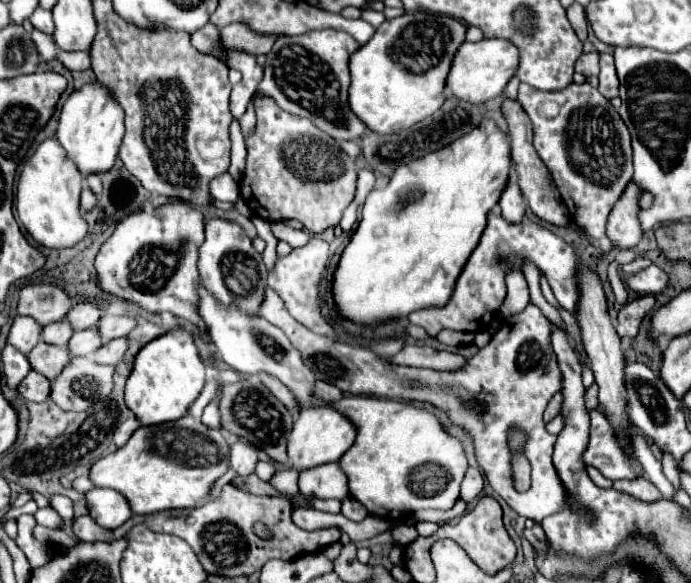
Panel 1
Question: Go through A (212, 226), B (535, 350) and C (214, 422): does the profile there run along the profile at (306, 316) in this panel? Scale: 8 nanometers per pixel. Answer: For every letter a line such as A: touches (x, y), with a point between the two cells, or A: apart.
A: touches (267, 278)
B: touches (294, 317)
C: apart

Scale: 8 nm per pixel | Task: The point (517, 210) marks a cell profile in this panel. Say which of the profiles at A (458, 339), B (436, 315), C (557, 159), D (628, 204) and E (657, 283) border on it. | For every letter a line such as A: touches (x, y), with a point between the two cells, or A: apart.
A: apart
B: touches (511, 222)
C: apart
D: apart
E: apart

